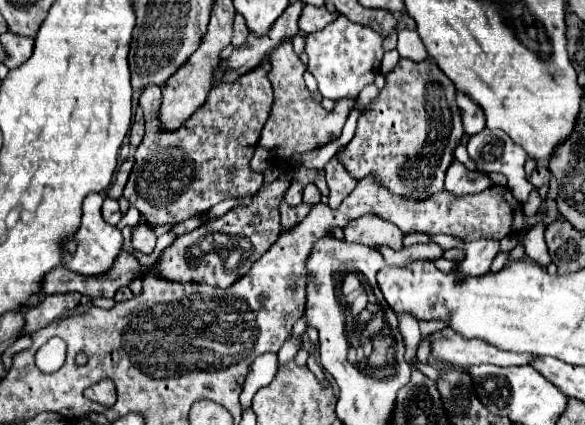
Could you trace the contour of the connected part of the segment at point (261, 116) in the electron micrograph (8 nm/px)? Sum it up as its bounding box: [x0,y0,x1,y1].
[123,63,273,225]

